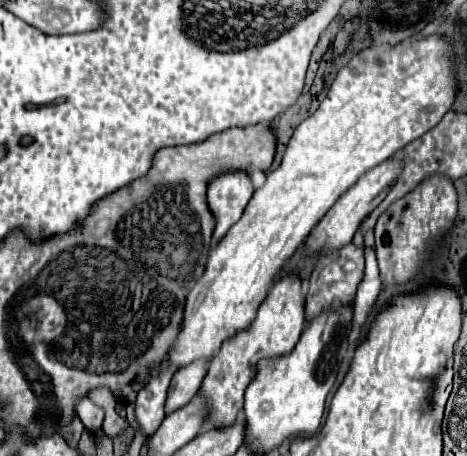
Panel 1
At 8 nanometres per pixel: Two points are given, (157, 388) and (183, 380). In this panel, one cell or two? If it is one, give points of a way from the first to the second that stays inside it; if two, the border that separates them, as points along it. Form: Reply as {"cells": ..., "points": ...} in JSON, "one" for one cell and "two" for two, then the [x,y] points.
{"cells":"two","points":[[166,415],[166,401],[168,389],[171,385],[172,377],[175,375],[176,369]]}

